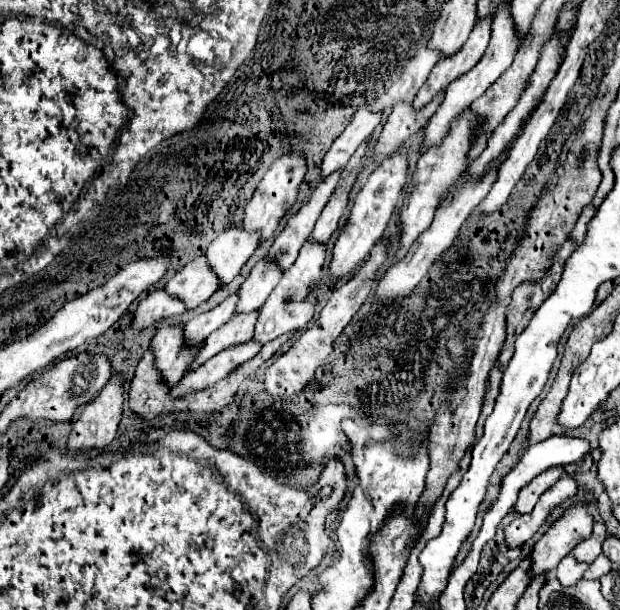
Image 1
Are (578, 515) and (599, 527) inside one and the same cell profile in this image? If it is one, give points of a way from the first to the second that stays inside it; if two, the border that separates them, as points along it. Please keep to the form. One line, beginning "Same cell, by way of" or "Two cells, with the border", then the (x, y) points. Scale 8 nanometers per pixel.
Two cells, with the border (571, 554), (572, 549), (578, 543), (590, 537), (595, 522)

